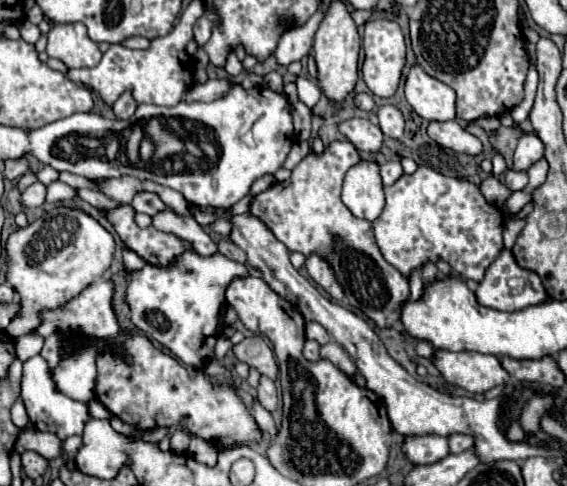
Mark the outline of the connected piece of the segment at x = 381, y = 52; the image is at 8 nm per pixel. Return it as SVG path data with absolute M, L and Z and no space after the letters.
M390 19L368 21L362 47L364 47L364 53L366 53L366 59L364 59L364 65L362 65L364 83L378 97L392 97L396 87L398 87L402 67L406 63L406 45L404 45L404 35L402 35L400 27L396 25L396 21L390 21Z

